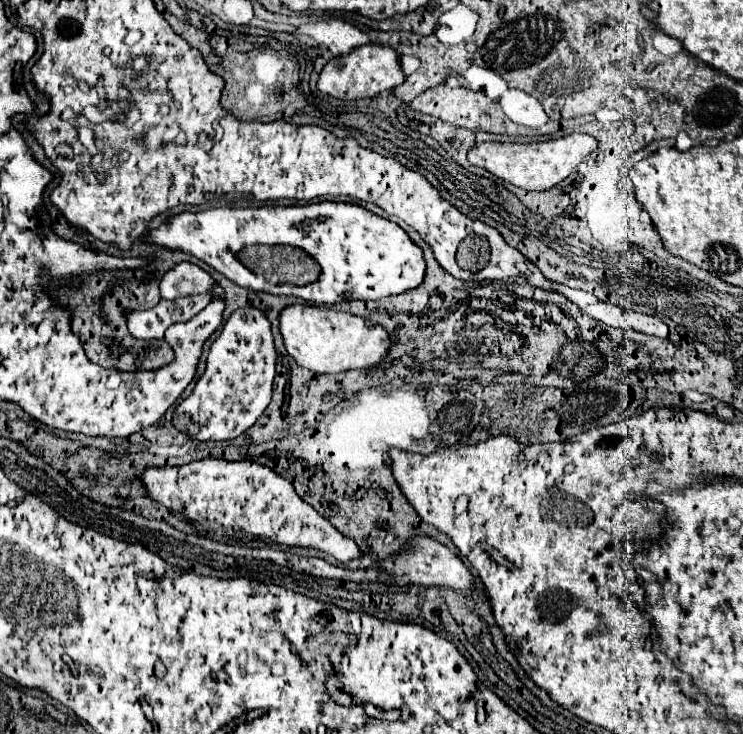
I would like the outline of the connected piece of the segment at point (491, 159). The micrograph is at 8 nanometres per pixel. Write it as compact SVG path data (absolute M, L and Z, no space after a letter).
M571 133L567 137L545 141L545 143L477 143L467 159L469 163L487 169L489 173L497 175L499 179L521 187L525 191L545 191L559 185L569 173L597 149L597 139L587 133Z

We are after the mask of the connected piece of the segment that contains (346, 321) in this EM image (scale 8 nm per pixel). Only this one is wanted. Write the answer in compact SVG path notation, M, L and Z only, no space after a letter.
M291 305L281 311L279 321L289 355L297 361L299 367L315 371L319 375L379 365L385 359L391 345L389 333L381 325L373 325L363 317L331 311L325 307Z

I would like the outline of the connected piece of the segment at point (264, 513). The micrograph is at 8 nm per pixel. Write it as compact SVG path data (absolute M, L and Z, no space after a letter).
M203 459L181 467L147 467L139 477L139 481L143 483L147 495L153 501L173 510L172 513L182 515L191 523L199 523L199 527L209 529L209 533L221 531L223 537L239 539L239 541L269 539L277 545L287 545L287 547L311 547L315 551L323 551L335 557L339 563L349 563L363 555L363 551L353 539L345 537L331 523L327 523L327 519L321 513L317 513L309 503L303 503L301 497L295 493L295 487L287 479L283 479L273 469L259 465L251 459L241 461Z

